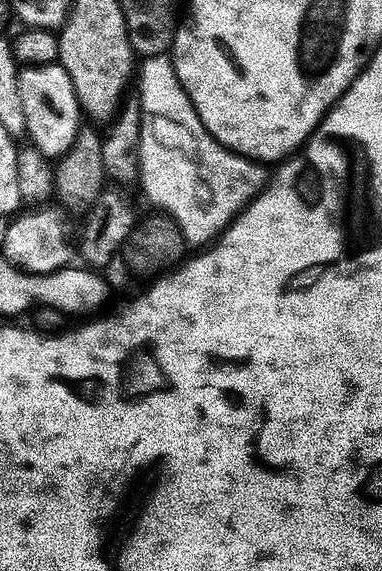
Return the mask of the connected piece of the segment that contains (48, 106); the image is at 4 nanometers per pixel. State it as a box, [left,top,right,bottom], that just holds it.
[19,62,85,160]

